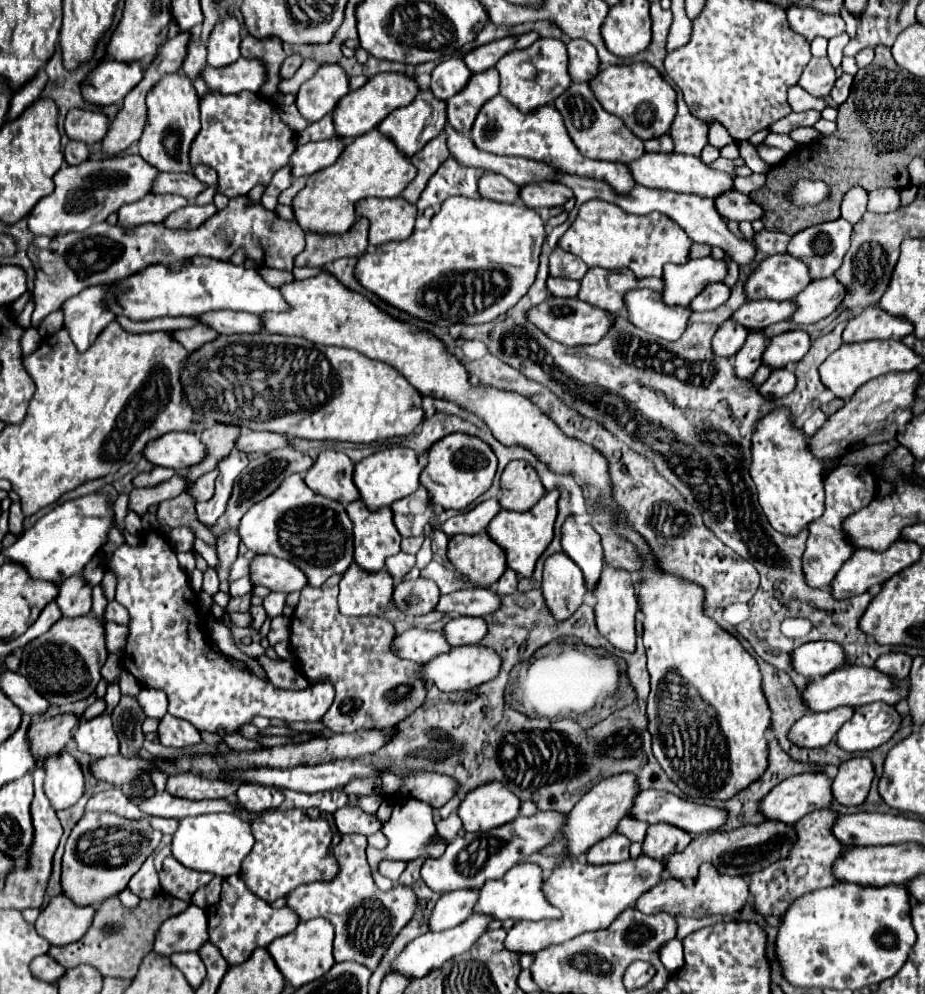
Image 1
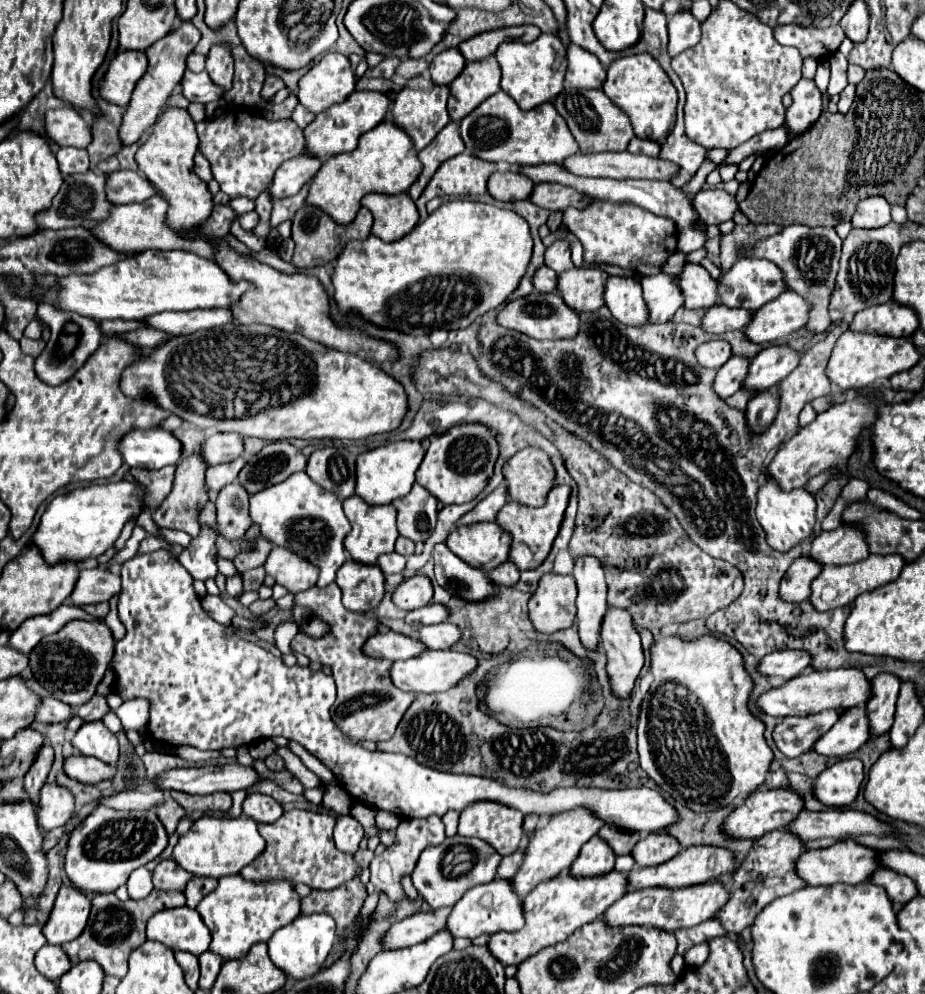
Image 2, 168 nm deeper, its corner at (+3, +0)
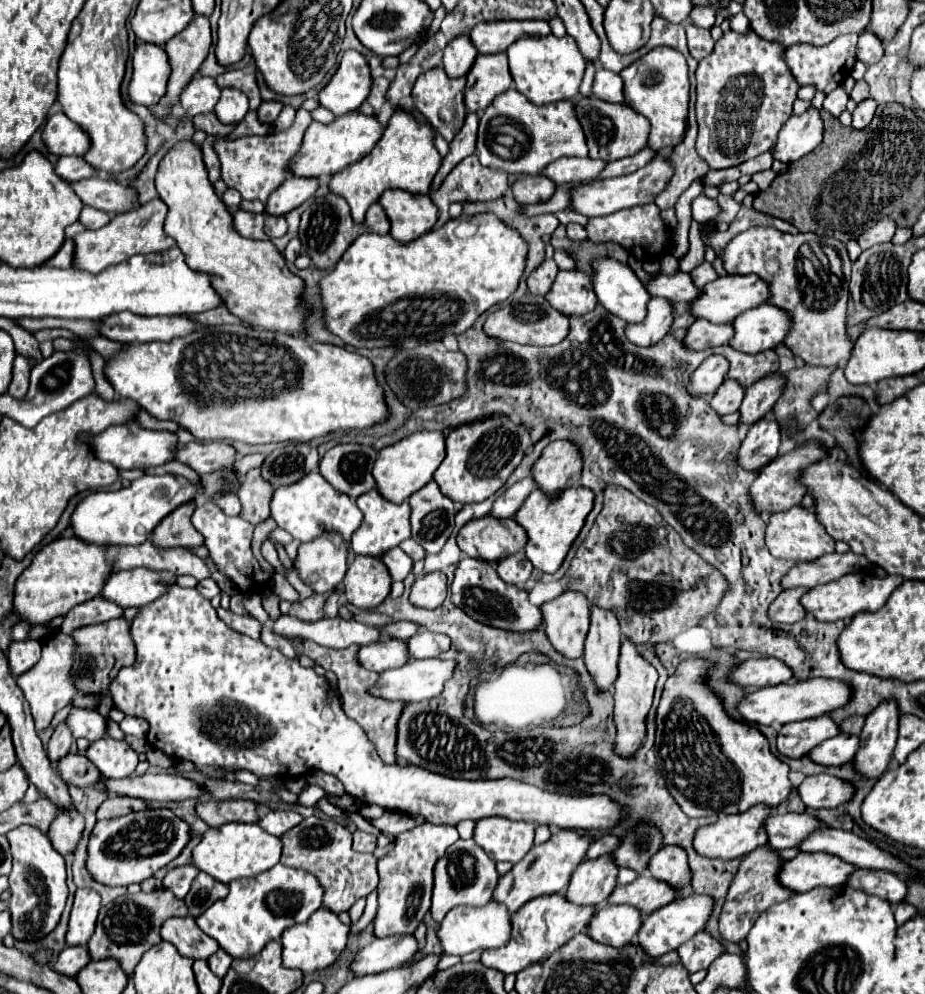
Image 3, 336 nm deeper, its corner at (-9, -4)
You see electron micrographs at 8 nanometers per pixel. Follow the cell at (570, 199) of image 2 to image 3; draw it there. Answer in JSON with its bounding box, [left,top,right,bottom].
[572,152,674,216]

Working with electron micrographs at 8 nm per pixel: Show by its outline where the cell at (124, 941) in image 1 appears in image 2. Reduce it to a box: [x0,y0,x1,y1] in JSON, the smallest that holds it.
[62,890,186,978]

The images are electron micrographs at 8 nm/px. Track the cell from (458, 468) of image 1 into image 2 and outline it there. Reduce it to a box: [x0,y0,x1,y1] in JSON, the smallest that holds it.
[416,424,498,504]

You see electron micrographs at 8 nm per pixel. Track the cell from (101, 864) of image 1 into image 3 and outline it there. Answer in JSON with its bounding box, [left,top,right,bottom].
[86,808,190,886]

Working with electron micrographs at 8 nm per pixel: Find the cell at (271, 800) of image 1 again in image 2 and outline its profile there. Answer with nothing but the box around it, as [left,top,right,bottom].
[242,794,282,822]

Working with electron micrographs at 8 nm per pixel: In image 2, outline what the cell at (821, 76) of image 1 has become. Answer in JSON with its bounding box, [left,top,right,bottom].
[786,78,822,136]

